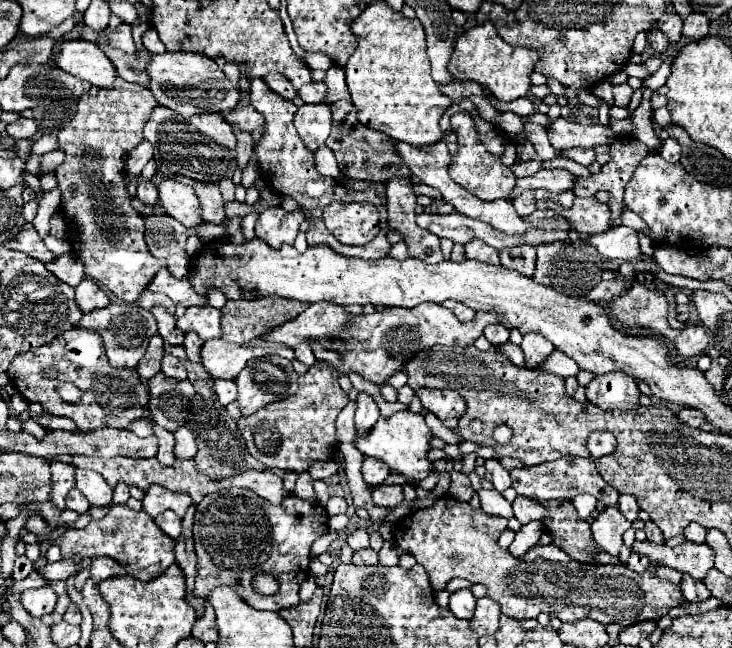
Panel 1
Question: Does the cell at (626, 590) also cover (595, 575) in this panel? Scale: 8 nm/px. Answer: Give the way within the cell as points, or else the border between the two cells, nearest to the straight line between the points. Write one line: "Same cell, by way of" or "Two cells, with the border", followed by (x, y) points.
Same cell, by way of (610, 582)

